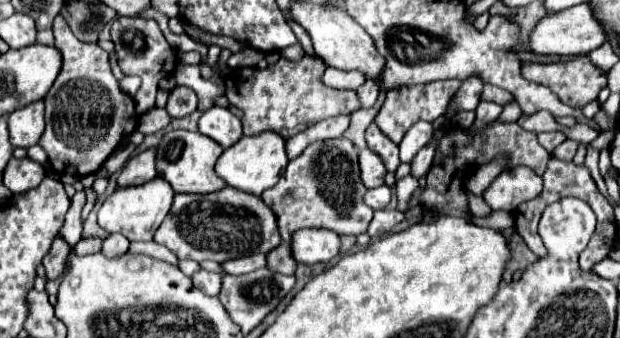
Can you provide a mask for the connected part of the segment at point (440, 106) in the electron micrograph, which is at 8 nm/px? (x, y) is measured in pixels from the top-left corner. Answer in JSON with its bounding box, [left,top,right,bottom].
[375,80,461,144]

